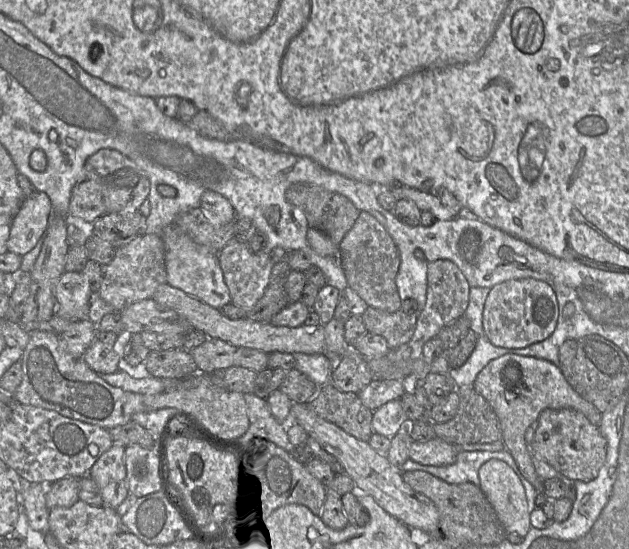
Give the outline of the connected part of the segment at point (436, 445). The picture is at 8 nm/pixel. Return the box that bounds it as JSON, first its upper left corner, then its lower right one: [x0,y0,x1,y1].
[409,437,458,466]

